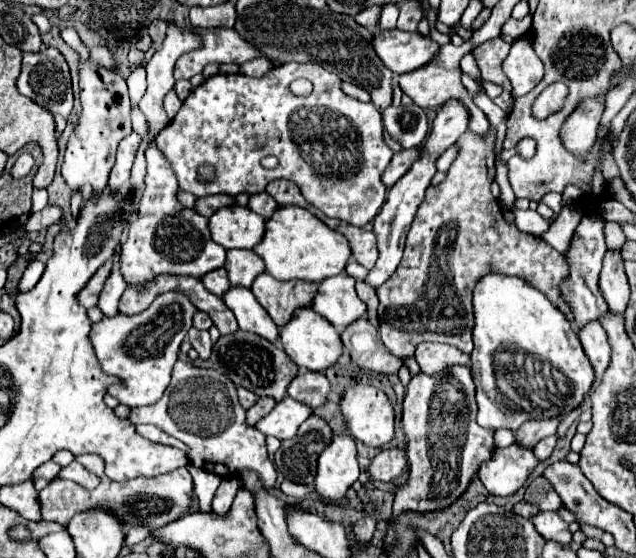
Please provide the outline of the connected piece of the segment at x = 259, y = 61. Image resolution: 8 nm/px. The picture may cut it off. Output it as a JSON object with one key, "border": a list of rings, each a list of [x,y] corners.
{"border":[[[257,57],[257,59],[249,61],[249,67],[241,67],[241,73],[251,75],[251,77],[259,77],[259,75],[265,75],[267,71],[271,71],[271,69],[273,69],[273,63],[267,57]]]}

